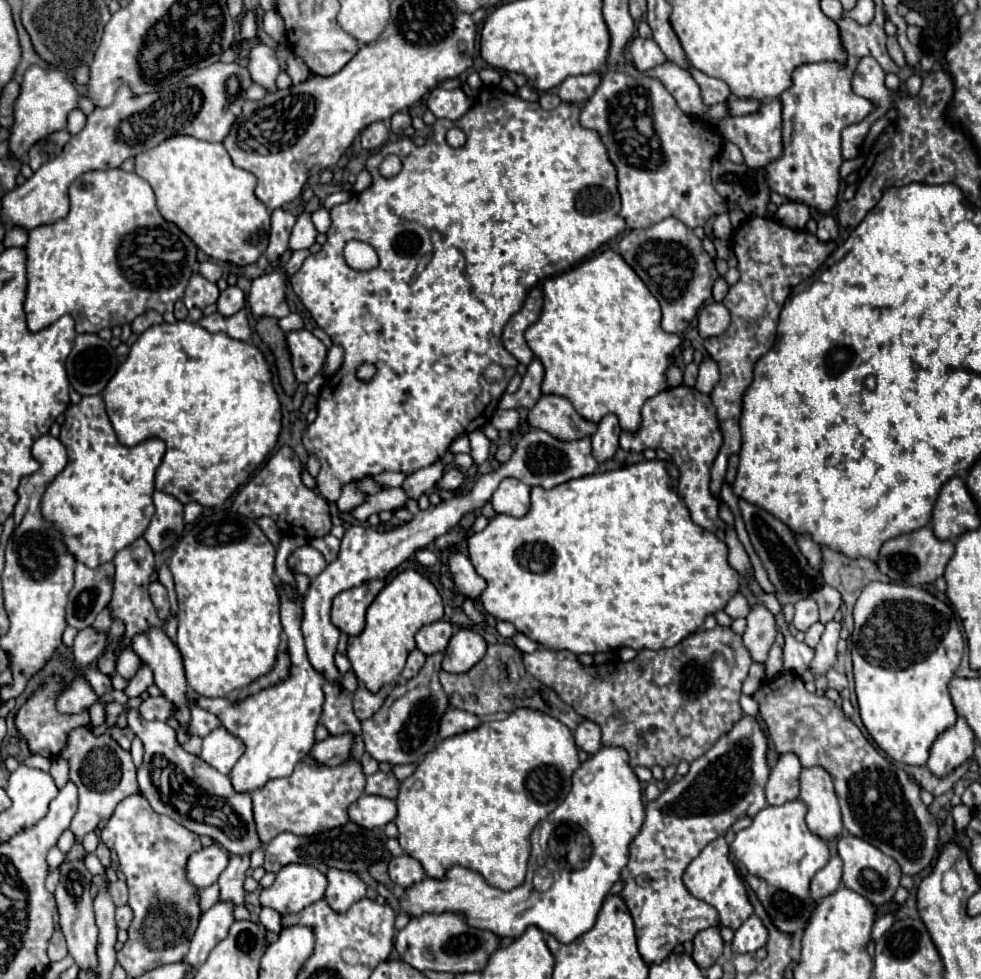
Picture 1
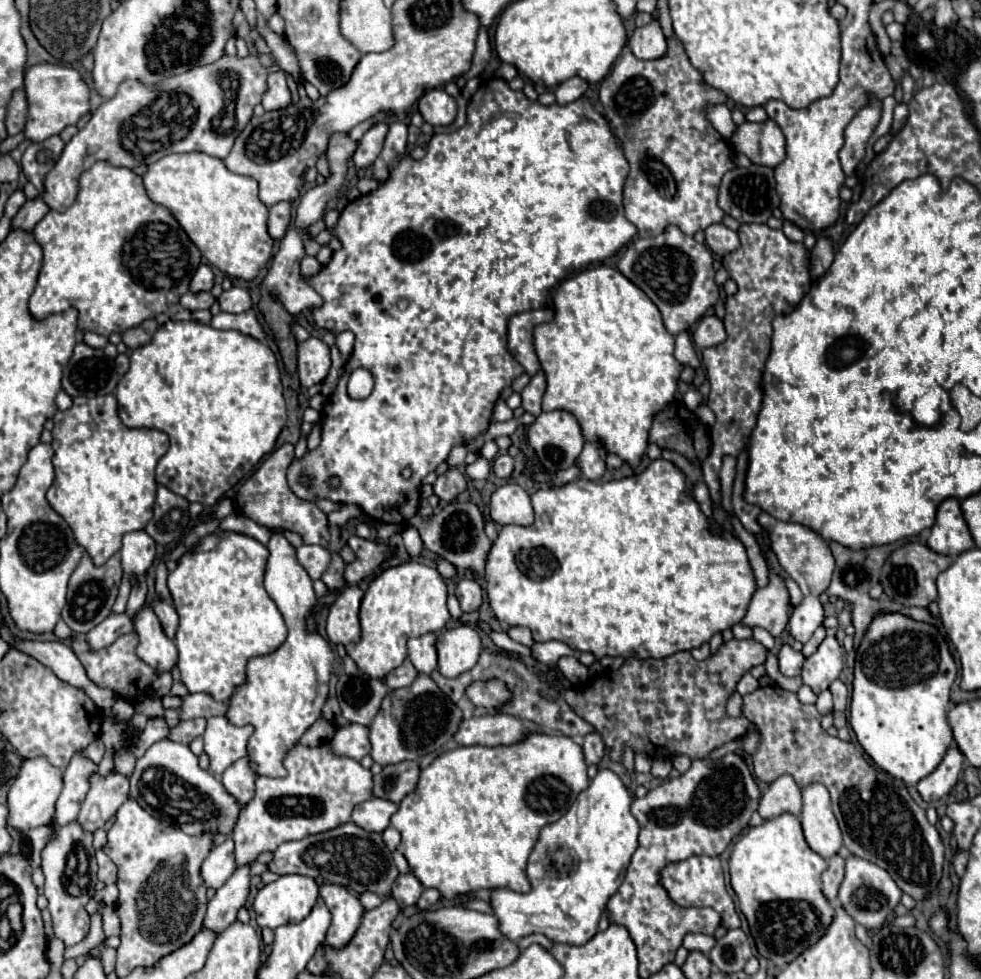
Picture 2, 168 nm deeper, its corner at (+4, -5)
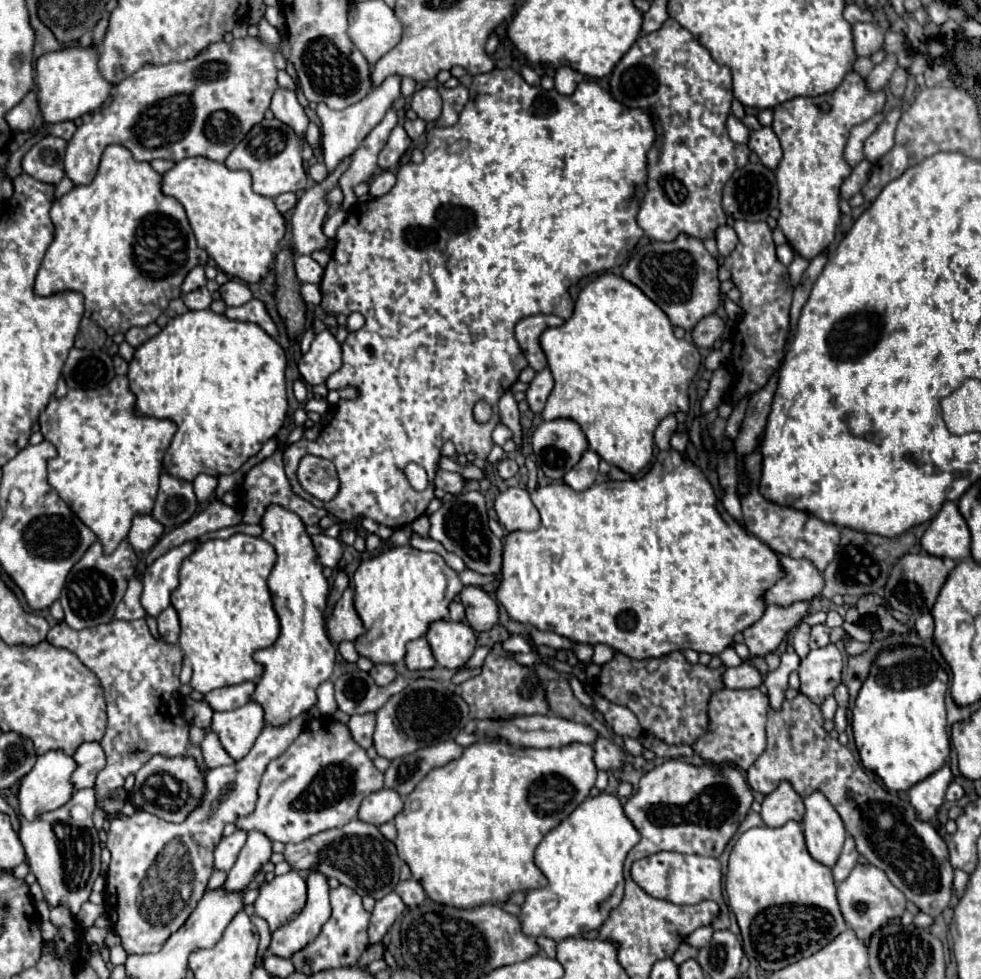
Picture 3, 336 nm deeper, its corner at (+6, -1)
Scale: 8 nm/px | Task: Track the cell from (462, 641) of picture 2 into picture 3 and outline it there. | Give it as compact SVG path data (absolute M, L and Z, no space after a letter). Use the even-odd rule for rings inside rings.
M437 621L425 633L439 667L461 669L475 651L475 631L465 621Z

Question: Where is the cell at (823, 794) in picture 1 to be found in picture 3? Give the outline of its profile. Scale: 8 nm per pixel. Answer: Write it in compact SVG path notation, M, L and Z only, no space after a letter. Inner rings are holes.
M813 791L805 797L805 817L801 825L811 857L827 867L833 867L845 843L845 827L821 791Z

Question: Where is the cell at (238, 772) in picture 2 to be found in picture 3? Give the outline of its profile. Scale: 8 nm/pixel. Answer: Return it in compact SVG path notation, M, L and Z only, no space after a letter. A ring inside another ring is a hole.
M301 715L283 727L267 725L243 759L233 765L211 769L205 775L207 793L201 807L183 823L169 823L147 811L111 821L107 831L107 849L111 851L105 889L107 895L111 895L107 913L127 955L157 953L187 921L201 901L213 873L213 849L221 841L223 827L255 809L257 783L261 771L265 771L265 763L281 755L297 739L305 721L307 715Z

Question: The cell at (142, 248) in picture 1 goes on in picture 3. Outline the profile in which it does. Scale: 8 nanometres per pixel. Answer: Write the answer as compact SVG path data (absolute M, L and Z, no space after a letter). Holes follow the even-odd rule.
M109 145L103 151L97 175L89 185L73 187L61 199L53 201L51 221L55 233L37 273L35 293L41 297L63 291L81 293L85 297L85 317L103 327L109 337L125 333L129 327L145 327L155 321L167 309L169 301L181 295L179 287L187 273L197 263L205 265L209 259L197 247L181 203L161 193L161 175L149 163L135 161L121 145Z

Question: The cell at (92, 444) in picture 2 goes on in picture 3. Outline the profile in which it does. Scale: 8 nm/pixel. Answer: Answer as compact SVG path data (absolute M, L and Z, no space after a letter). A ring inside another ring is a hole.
M117 375L113 383L101 389L71 389L63 399L51 399L39 415L43 437L55 445L57 457L49 459L49 485L73 509L73 513L97 535L103 553L109 555L127 537L135 515L149 515L159 489L161 461L175 435L177 425L169 419L133 415L135 397L129 391L127 377Z

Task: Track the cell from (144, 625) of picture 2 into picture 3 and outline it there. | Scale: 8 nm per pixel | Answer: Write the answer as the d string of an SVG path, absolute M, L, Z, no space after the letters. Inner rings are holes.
M189 541L161 555L143 575L143 595L141 605L149 617L159 617L159 613L169 607L169 595L179 585L177 569L185 557L193 553L197 543Z

